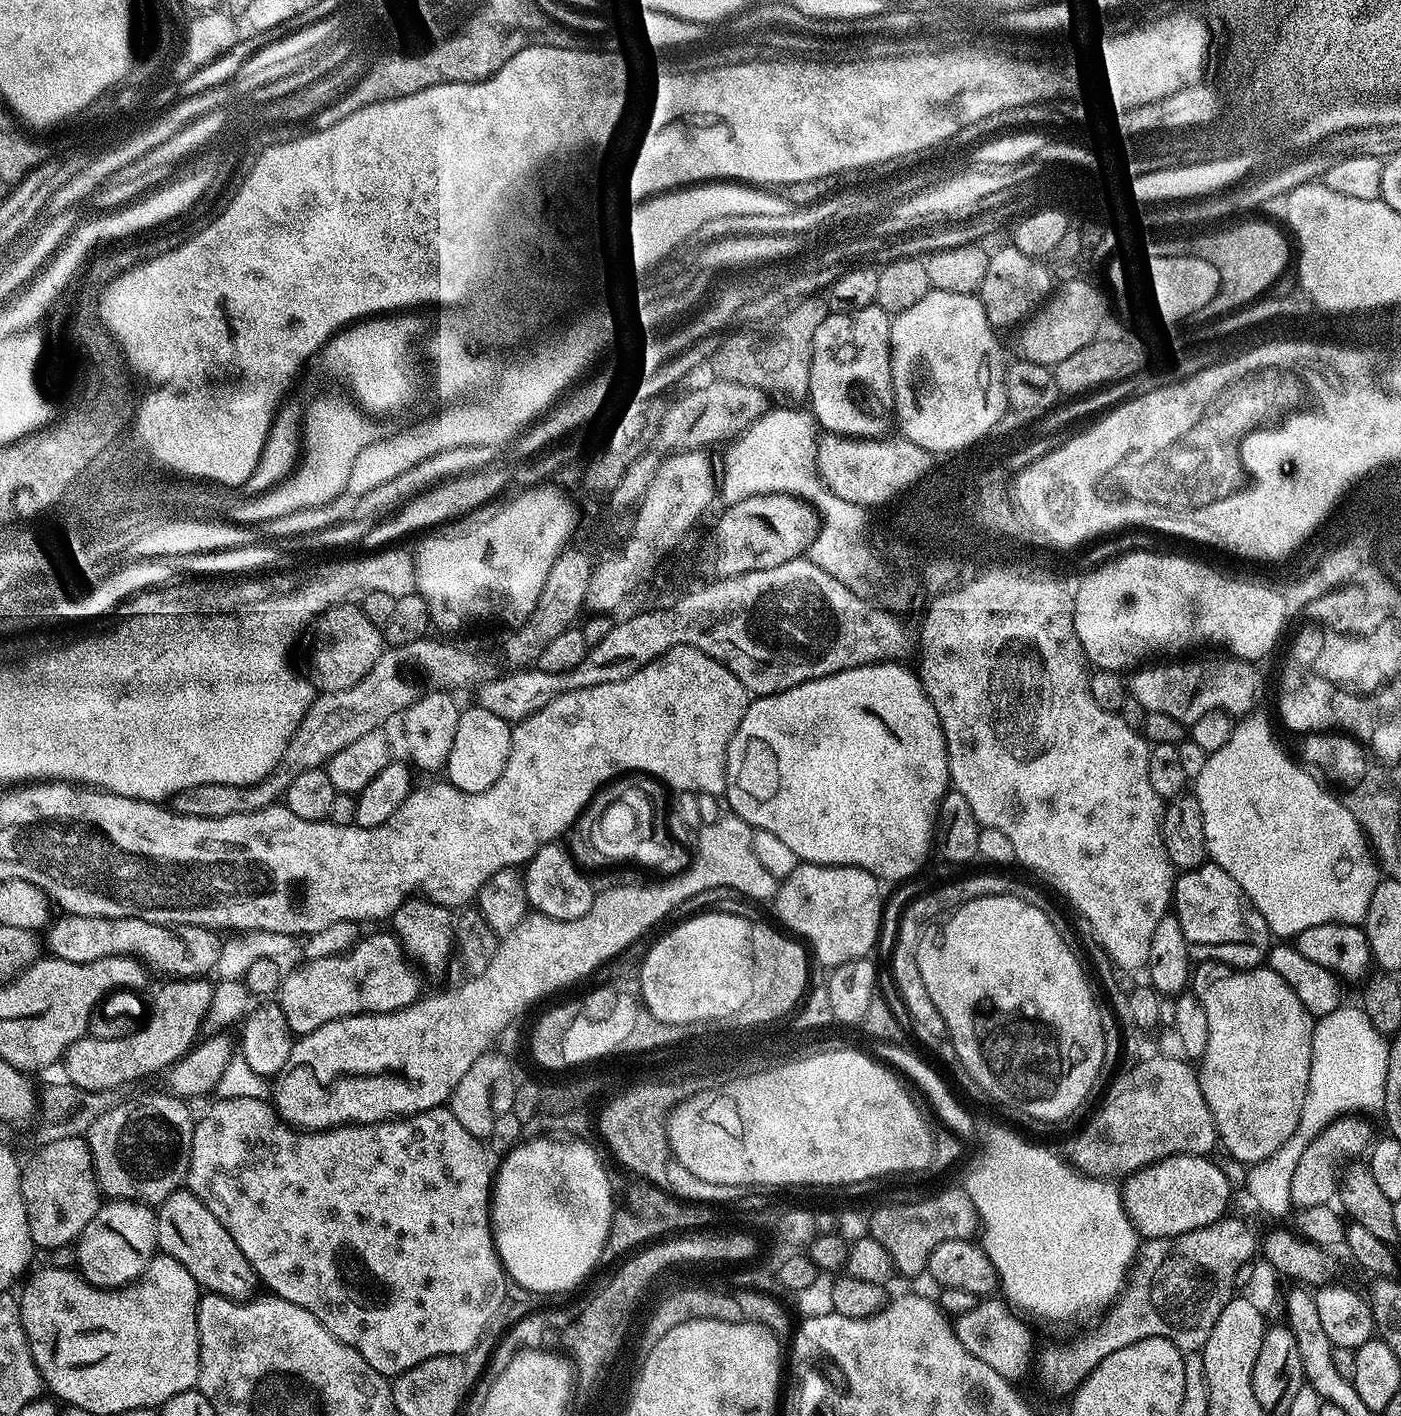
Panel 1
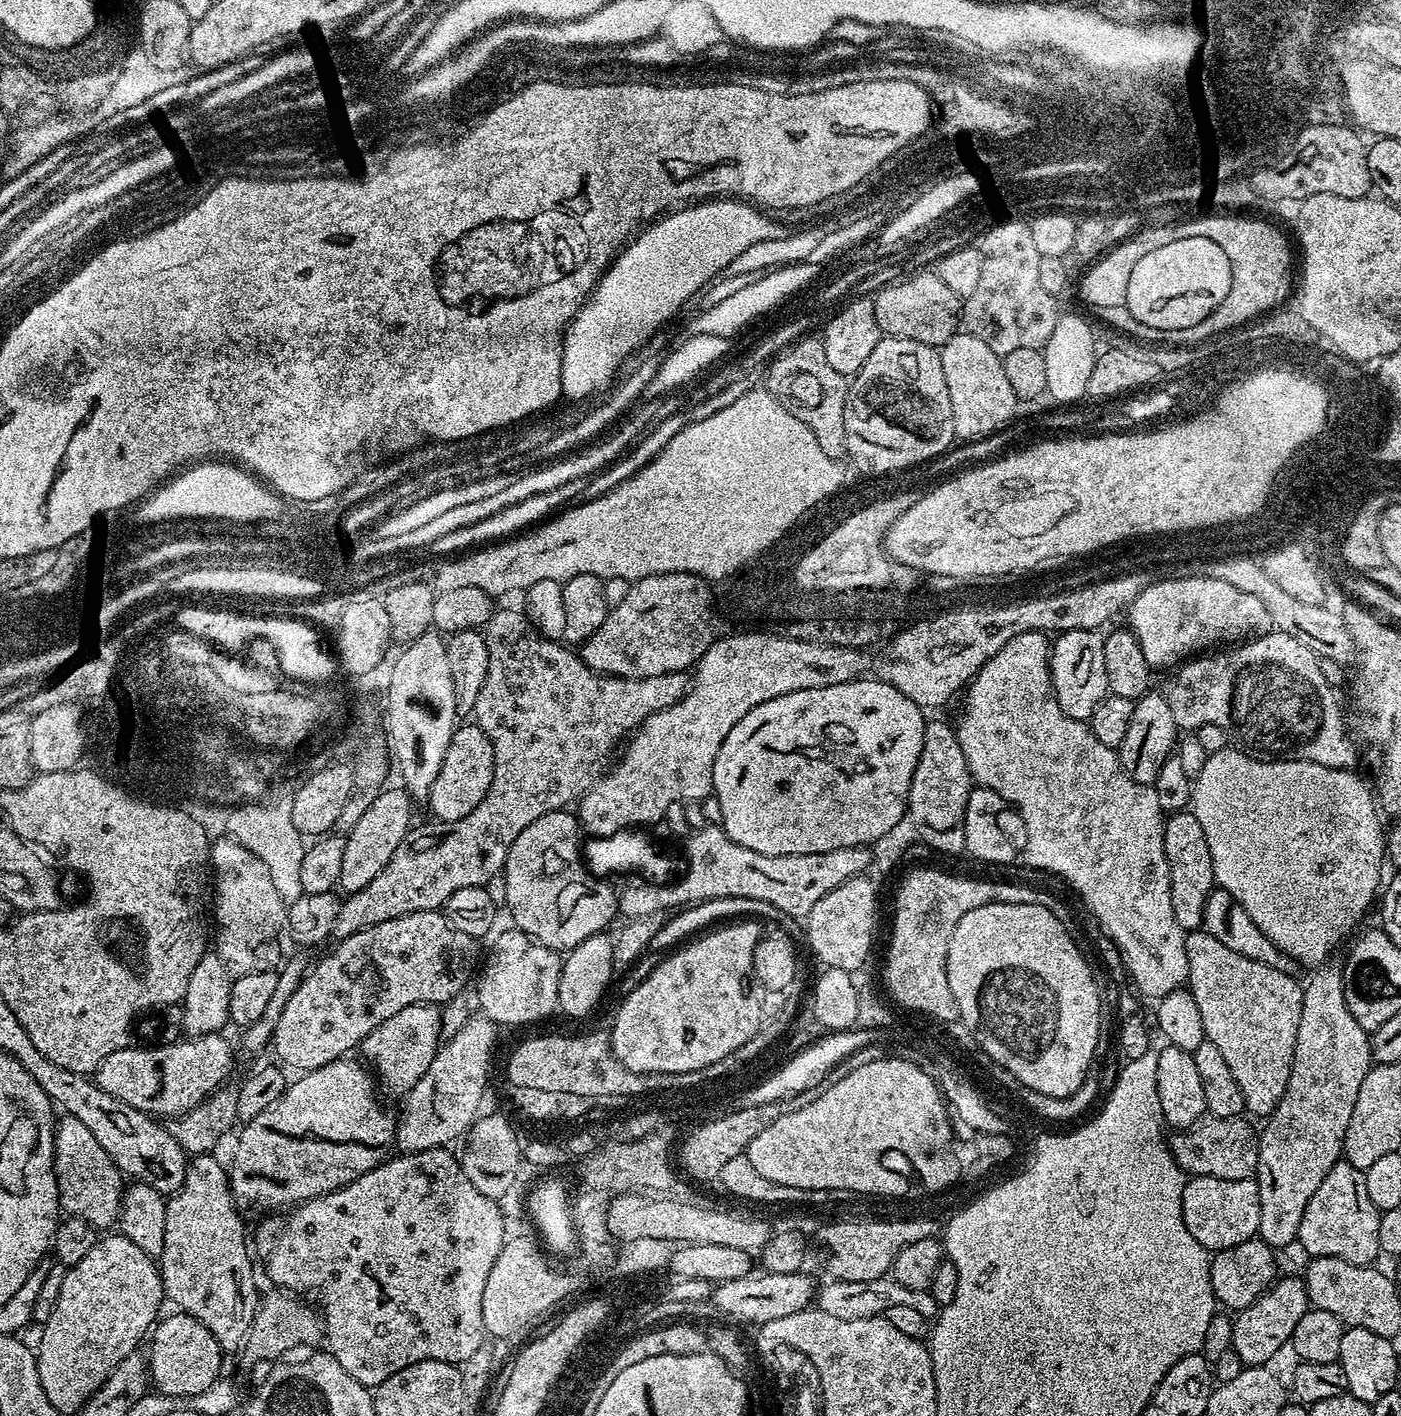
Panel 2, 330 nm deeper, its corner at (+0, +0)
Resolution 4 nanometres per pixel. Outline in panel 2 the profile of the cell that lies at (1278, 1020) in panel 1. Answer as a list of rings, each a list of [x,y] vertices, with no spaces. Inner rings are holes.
[[[1203,930],[1189,931],[1184,937],[1184,945],[1188,963],[1186,987],[1192,993],[1194,1002],[1198,1002],[1204,1038],[1218,1046],[1226,1066],[1230,1066],[1230,1074],[1234,1074],[1234,1082],[1238,1082],[1238,1090],[1242,1090],[1245,1109],[1267,1118],[1278,1106],[1286,1090],[1286,1082],[1290,1082],[1294,1046],[1298,1042],[1298,1018],[1302,1018],[1304,990],[1301,981],[1296,981],[1292,972],[1274,970],[1274,966],[1262,966],[1262,962],[1254,962],[1254,958],[1234,954],[1234,950],[1222,946],[1218,938]]]

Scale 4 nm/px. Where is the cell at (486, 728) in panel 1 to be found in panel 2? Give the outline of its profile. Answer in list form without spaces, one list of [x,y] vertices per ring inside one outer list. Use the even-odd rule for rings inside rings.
[[[475,722],[462,723],[455,729],[449,749],[446,750],[445,760],[438,771],[437,781],[428,796],[427,803],[432,806],[432,812],[437,821],[451,822],[470,814],[478,802],[490,790],[490,782],[494,774],[494,750],[490,738]]]

